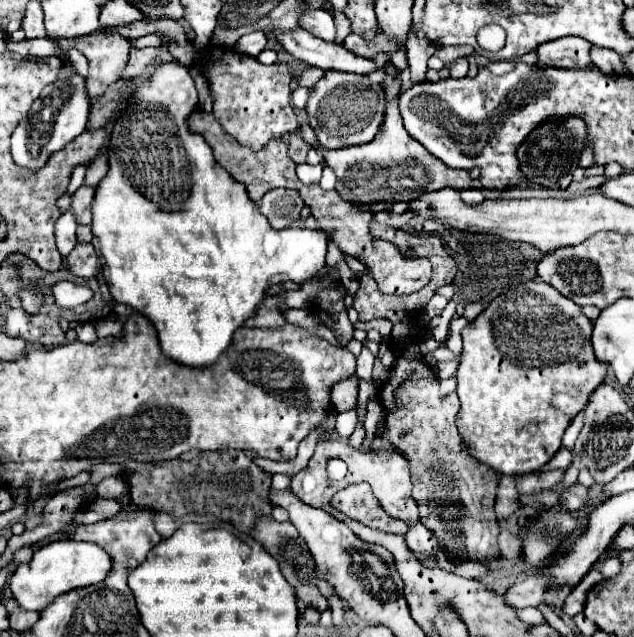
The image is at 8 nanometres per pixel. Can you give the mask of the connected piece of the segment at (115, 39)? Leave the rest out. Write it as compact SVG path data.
M104 29L68 39L68 49L76 48L88 59L86 87L94 103L110 83L116 83L128 61L130 39L120 33L106 33Z

